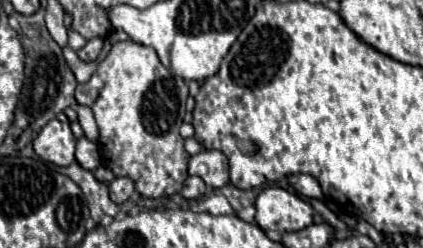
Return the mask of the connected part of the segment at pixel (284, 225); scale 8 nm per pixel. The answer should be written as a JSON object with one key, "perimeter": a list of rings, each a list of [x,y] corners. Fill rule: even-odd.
{"perimeter":[[[266,187],[256,197],[256,223],[266,231],[300,231],[312,225],[312,207],[282,187]]]}

